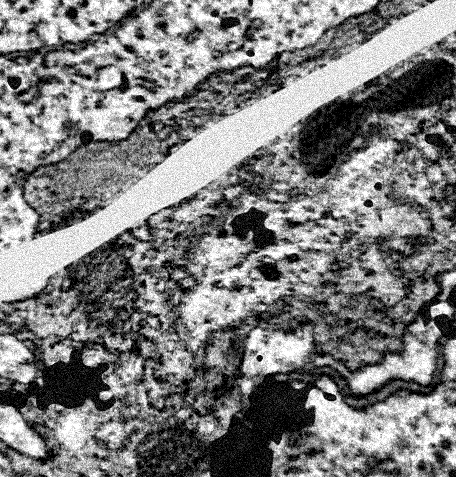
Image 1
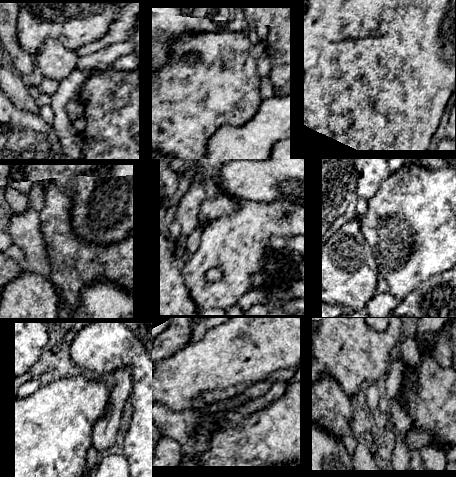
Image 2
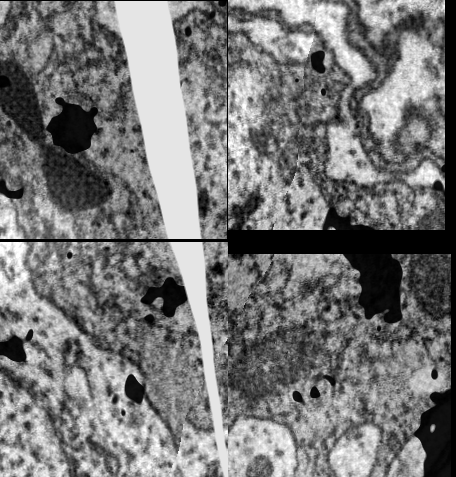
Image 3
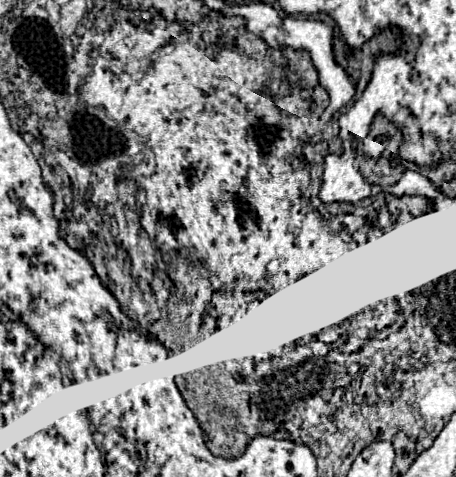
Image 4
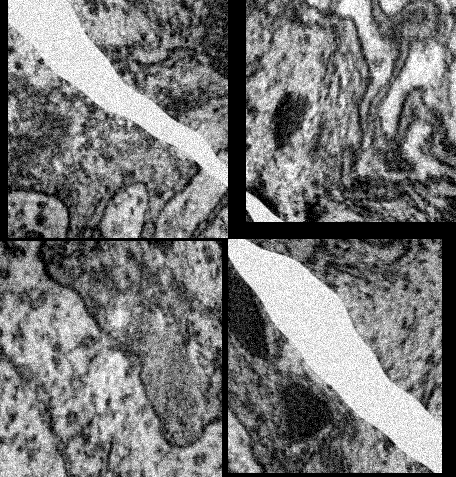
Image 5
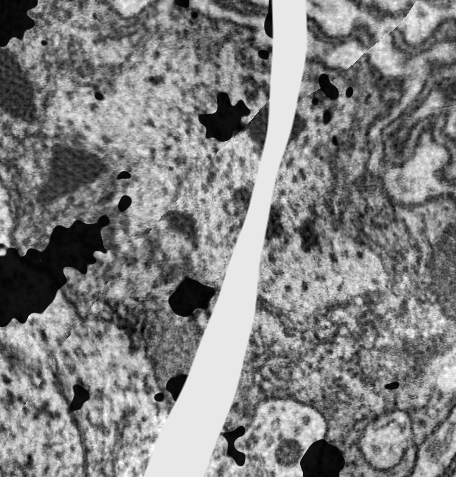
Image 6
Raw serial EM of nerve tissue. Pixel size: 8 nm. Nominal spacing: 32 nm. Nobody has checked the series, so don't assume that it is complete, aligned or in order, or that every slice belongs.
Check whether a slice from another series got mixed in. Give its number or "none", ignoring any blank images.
2

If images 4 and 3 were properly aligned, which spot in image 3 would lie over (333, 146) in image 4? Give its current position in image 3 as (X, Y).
(338, 119)

